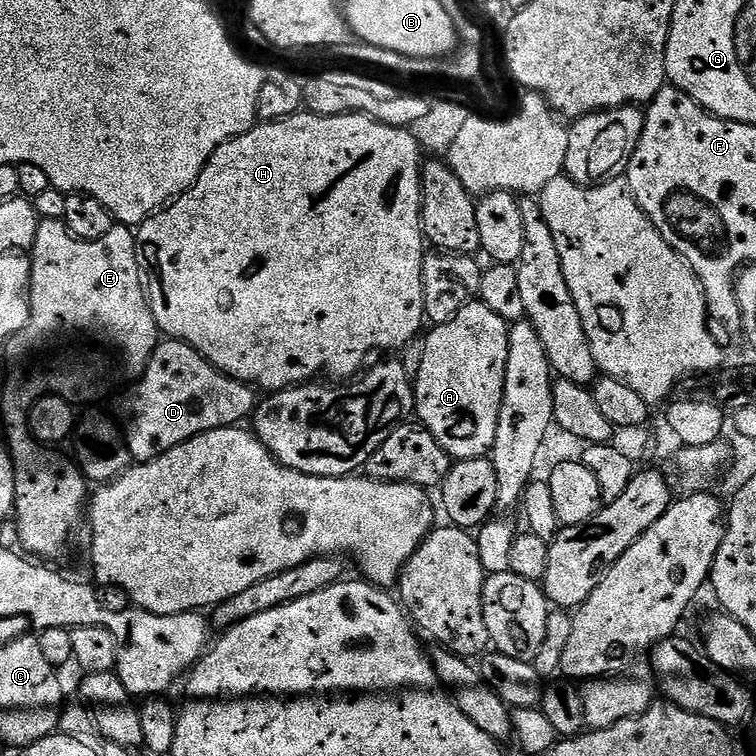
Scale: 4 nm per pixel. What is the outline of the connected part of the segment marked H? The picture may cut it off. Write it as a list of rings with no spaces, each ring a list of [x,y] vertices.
[[[301,110],[295,116],[285,120],[275,120],[273,124],[257,123],[256,127],[251,128],[246,134],[236,136],[233,140],[227,140],[222,146],[218,146],[218,150],[208,159],[206,166],[198,174],[198,182],[194,182],[194,186],[190,190],[183,192],[181,196],[176,197],[167,206],[161,208],[159,212],[152,213],[143,224],[139,225],[136,232],[136,246],[143,267],[146,269],[146,295],[161,333],[173,340],[181,340],[182,343],[190,345],[194,350],[198,350],[198,354],[202,354],[216,369],[225,372],[230,378],[241,380],[243,384],[249,385],[256,390],[265,388],[263,391],[268,394],[283,392],[286,388],[303,386],[323,377],[320,376],[323,372],[328,376],[353,375],[352,377],[355,377],[365,367],[364,359],[375,348],[397,348],[397,350],[407,348],[411,340],[417,339],[421,335],[420,327],[425,327],[426,324],[424,291],[422,290],[422,262],[426,251],[426,237],[424,235],[424,226],[420,222],[420,205],[422,203],[422,185],[420,182],[422,159],[420,160],[420,154],[422,155],[421,144],[409,129],[386,126],[374,118],[363,116],[360,112],[351,112],[341,116],[319,116],[313,112]]]

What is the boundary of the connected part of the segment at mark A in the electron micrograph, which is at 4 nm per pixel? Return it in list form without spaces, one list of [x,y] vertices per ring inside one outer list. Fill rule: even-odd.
[[[478,298],[472,300],[450,322],[437,324],[429,336],[423,337],[424,353],[422,370],[414,378],[416,407],[414,416],[434,438],[453,461],[478,460],[487,457],[494,446],[498,434],[498,414],[502,410],[502,394],[506,382],[506,358],[508,357],[509,321],[498,318],[490,306]]]

